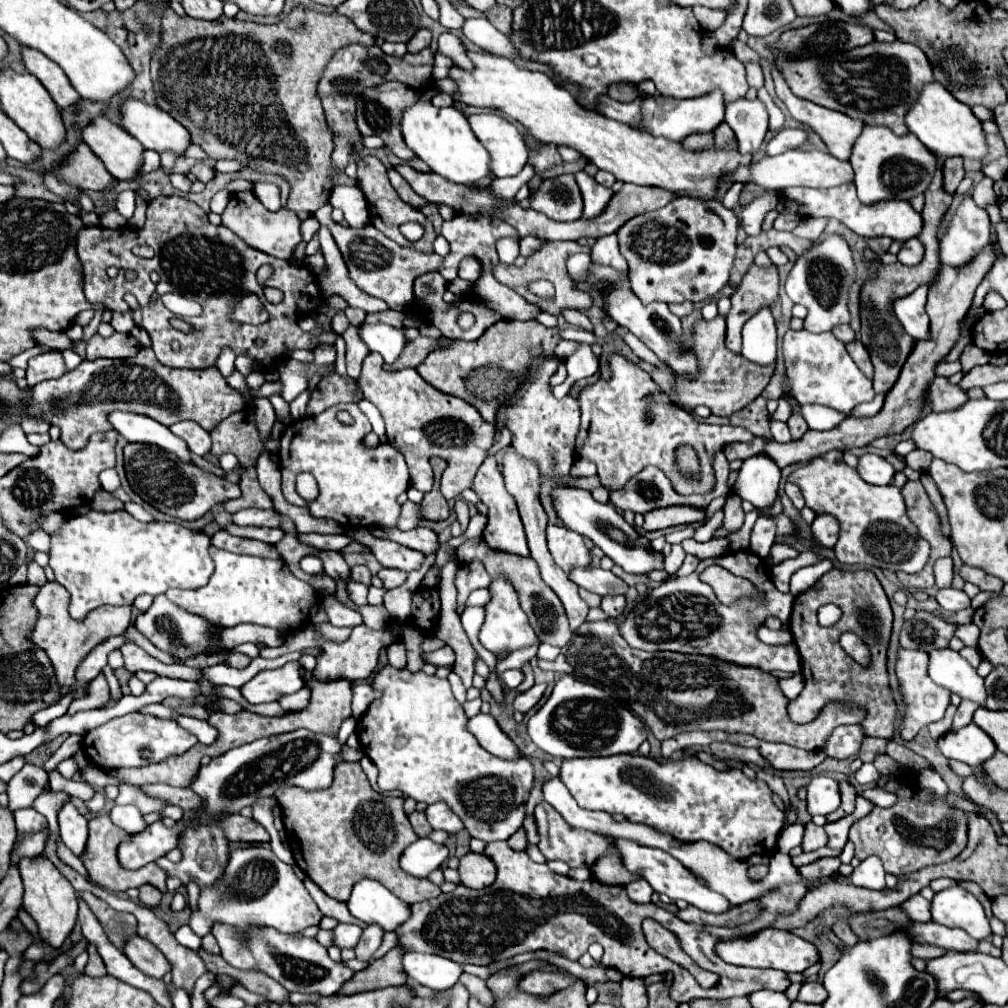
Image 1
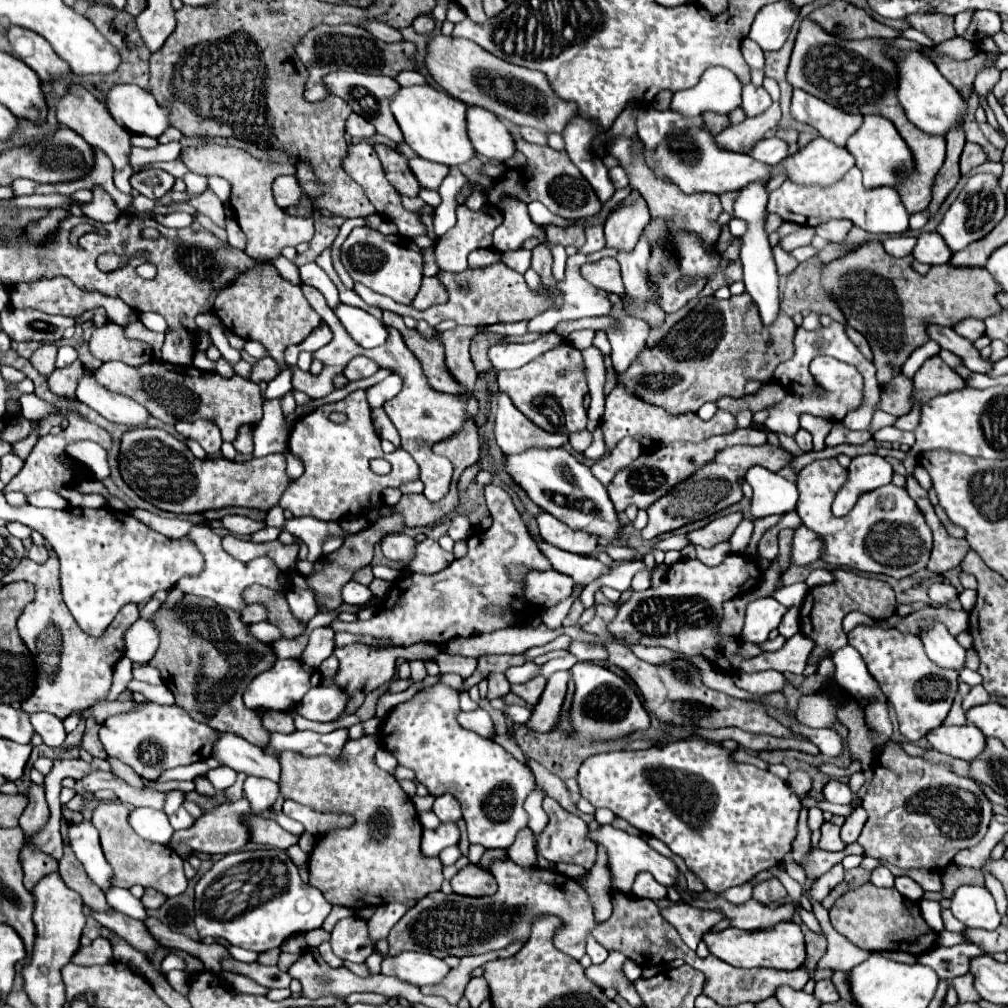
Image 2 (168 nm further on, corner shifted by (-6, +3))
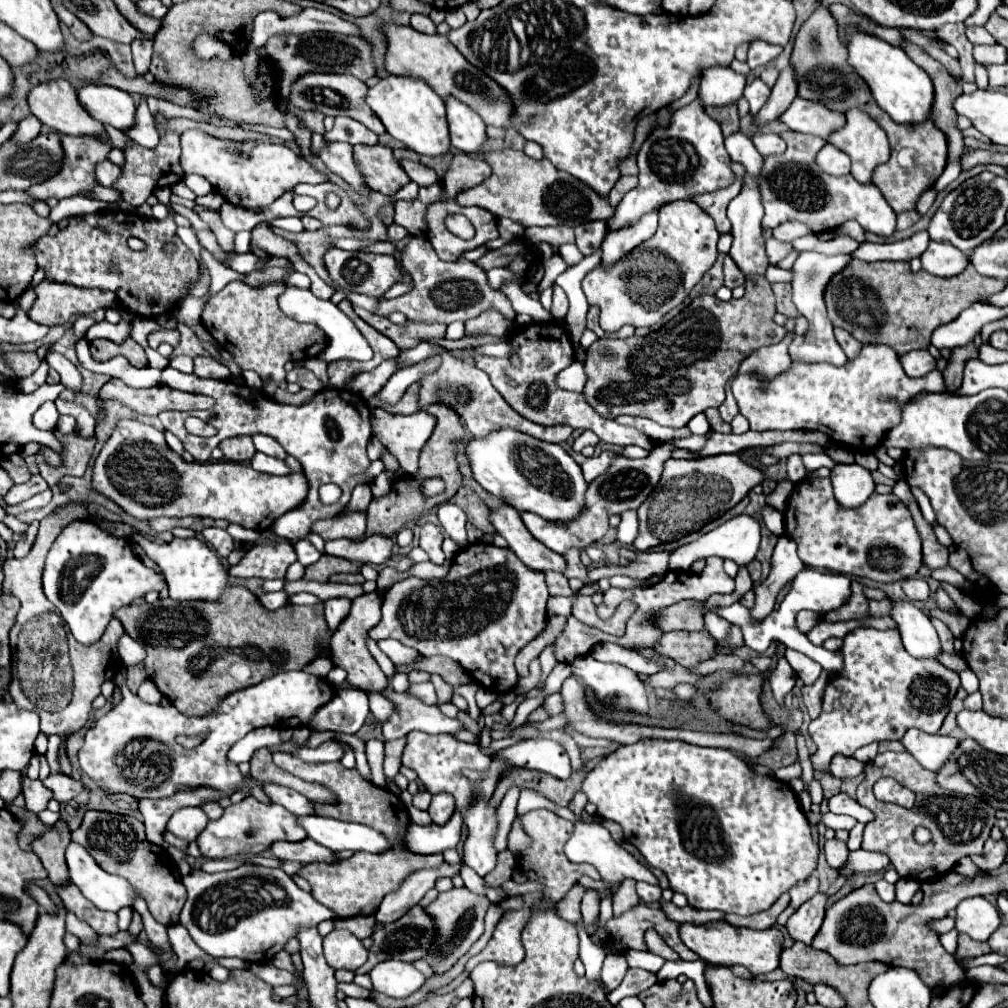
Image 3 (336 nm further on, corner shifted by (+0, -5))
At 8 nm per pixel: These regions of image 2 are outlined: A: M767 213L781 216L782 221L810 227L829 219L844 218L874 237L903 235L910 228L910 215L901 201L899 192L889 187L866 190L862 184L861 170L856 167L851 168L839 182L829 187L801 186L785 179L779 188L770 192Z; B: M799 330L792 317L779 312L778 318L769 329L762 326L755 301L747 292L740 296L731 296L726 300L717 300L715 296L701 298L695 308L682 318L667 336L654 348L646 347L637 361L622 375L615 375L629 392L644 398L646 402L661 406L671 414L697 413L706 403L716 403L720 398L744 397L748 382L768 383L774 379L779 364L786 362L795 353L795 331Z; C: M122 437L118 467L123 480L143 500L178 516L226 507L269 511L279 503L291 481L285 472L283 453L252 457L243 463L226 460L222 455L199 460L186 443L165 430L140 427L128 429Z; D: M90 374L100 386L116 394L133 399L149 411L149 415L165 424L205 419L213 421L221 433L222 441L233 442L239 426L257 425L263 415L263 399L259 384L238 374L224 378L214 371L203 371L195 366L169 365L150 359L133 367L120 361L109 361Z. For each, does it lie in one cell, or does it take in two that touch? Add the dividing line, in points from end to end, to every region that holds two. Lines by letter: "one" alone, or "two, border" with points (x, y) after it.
A: one
B: one
C: one
D: one

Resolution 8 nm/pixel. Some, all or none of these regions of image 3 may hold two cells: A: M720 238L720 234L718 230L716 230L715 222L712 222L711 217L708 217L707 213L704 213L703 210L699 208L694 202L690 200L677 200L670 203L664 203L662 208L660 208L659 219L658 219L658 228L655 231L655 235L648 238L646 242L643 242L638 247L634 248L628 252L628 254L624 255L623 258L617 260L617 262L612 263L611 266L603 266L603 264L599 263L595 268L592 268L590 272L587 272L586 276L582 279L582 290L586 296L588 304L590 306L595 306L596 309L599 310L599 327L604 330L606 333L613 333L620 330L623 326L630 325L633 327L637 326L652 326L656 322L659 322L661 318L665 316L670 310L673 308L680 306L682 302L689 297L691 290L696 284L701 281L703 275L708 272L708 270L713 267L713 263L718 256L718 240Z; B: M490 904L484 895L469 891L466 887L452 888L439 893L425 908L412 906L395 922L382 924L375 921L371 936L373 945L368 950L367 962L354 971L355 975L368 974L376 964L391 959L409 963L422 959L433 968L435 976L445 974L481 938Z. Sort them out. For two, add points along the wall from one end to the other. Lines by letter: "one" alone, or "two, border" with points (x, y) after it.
A: one
B: two, border (424, 908), (423, 911), (430, 918), (434, 936), (422, 958)

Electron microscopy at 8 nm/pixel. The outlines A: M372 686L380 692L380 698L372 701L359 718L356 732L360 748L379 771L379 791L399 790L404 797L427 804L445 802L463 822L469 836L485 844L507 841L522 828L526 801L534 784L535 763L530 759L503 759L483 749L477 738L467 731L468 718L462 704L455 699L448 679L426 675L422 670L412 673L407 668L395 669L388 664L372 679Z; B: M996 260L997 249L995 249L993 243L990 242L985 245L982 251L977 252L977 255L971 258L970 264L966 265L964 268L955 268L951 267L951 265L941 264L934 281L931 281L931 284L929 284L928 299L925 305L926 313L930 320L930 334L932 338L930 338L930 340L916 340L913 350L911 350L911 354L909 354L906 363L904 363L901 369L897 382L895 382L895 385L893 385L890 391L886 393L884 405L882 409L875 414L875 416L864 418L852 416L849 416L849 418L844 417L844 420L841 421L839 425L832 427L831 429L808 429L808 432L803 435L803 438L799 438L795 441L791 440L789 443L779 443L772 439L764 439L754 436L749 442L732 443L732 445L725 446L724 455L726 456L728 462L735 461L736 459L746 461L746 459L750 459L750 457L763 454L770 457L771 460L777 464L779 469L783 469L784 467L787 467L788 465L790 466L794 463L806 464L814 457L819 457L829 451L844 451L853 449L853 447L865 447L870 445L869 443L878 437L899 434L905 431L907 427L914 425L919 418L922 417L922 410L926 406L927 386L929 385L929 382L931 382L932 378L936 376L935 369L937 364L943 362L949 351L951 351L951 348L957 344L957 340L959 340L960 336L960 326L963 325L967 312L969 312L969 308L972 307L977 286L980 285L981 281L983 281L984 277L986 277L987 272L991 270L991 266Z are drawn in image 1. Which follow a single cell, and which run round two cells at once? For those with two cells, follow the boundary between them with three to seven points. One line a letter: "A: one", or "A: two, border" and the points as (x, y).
A: one
B: one

